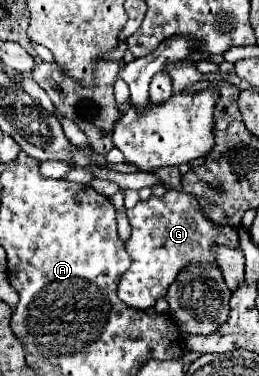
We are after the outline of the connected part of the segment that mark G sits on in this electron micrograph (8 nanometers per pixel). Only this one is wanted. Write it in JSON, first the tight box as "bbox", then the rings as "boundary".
{"bbox":[119,191,239,311],"boundary":[[[167,191],[165,197],[151,197],[149,201],[139,201],[133,209],[127,209],[131,223],[131,237],[125,243],[127,253],[133,257],[133,263],[119,283],[119,299],[133,307],[147,311],[155,305],[157,299],[165,297],[165,291],[189,263],[215,263],[211,245],[227,245],[239,249],[237,231],[229,225],[215,225],[205,215],[197,199],[183,191]]]}

